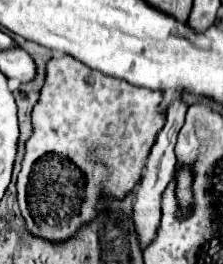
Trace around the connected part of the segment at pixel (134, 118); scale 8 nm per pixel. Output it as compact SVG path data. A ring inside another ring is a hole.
M65 55L49 59L39 101L31 111L33 135L25 143L21 173L17 177L17 201L25 219L25 231L39 239L47 239L49 243L65 243L79 233L79 227L85 227L97 217L97 205L101 201L125 199L139 183L155 137L165 125L165 113L159 107L161 101L163 91L151 91L123 79L107 77L91 67L81 67L81 61L73 57ZM55 155L69 157L79 169L59 169L59 165L49 165Z

